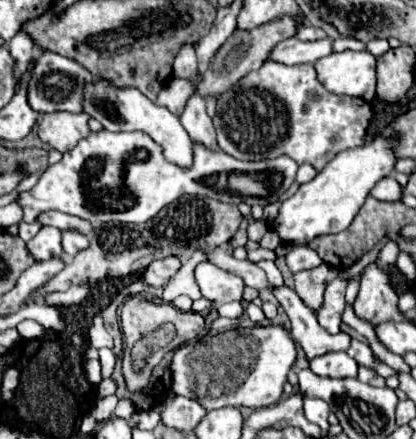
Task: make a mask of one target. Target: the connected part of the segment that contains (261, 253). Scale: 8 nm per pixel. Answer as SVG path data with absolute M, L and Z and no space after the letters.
M259 247L255 251L249 251L249 260L251 260L251 262L259 262L260 260L275 261L277 258L274 250Z

